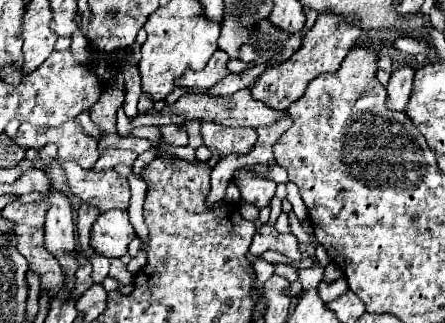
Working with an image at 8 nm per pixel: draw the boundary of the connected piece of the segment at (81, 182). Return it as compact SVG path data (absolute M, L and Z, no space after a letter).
M73 161L62 162L60 167L66 171L70 191L82 197L86 203L96 205L100 211L128 207L130 187L126 177L120 177L114 171L94 173L81 168Z

